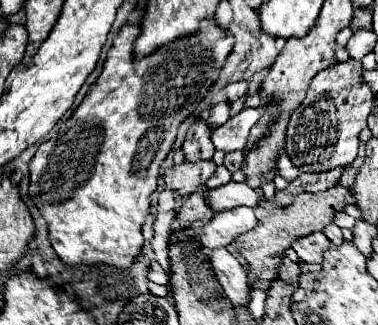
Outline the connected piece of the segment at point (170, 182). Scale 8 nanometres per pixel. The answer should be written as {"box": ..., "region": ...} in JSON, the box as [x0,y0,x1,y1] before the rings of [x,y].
{"box":[163,160,215,196],"region":[[[185,160],[179,166],[167,168],[163,174],[163,180],[165,180],[167,188],[173,188],[179,194],[187,196],[187,194],[195,192],[197,186],[203,186],[213,172],[215,172],[213,160],[207,160],[207,162],[187,162]]]}

